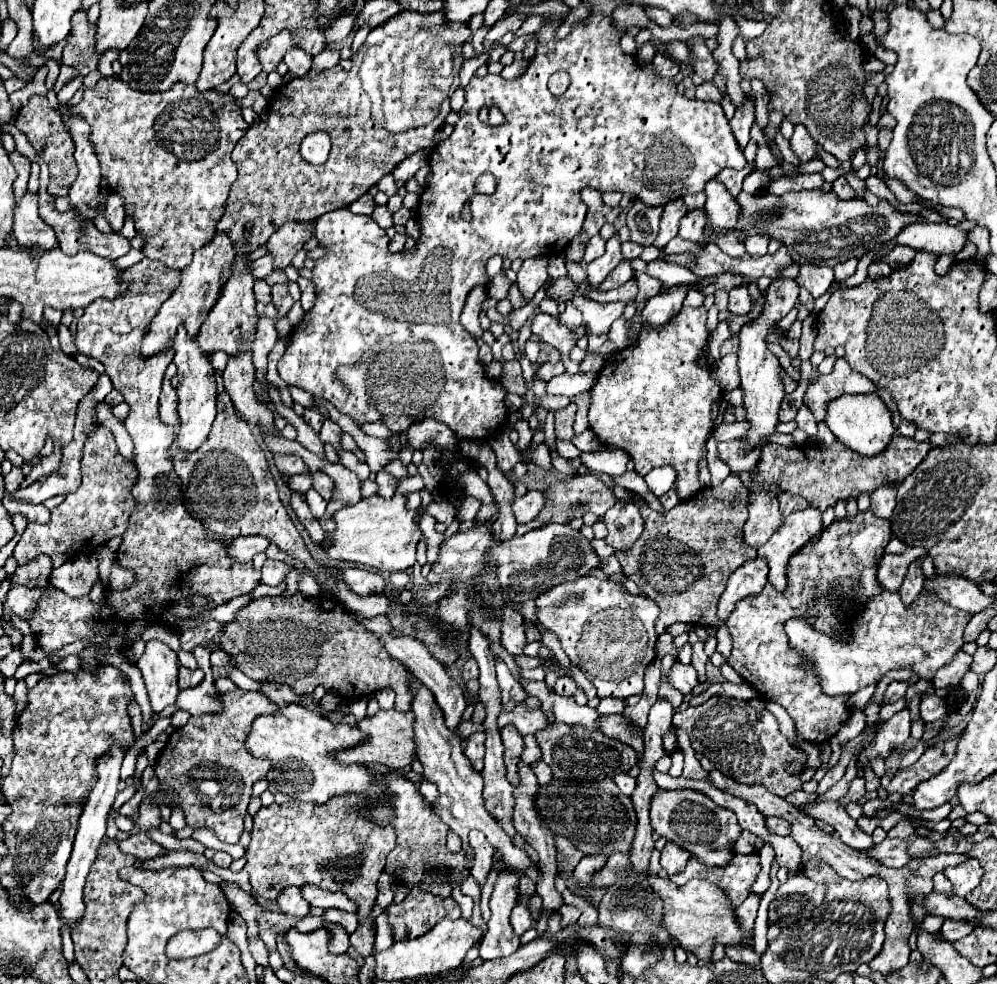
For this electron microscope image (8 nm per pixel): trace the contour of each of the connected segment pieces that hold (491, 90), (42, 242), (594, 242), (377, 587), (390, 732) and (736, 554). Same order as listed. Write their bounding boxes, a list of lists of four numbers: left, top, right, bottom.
[[277,14,747,440],[13,192,57,248],[585,236,605,262],[329,568,385,596],[337,710,415,768],[617,474,757,636]]

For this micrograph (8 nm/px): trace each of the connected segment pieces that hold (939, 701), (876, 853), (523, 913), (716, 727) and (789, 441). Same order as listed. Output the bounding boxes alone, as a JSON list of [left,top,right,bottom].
[[921,694,947,722],[863,838,911,868],[511,904,533,936],[673,696,807,798],[765,432,796,447]]

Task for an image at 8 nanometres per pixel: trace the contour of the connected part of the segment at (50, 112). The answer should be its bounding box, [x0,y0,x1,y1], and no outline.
[15,96,77,198]

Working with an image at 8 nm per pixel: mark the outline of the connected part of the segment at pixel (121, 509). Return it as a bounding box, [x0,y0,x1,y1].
[13,426,137,568]

